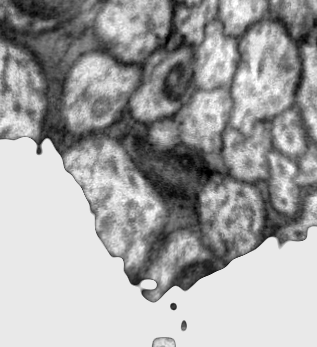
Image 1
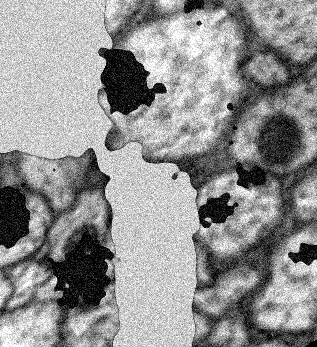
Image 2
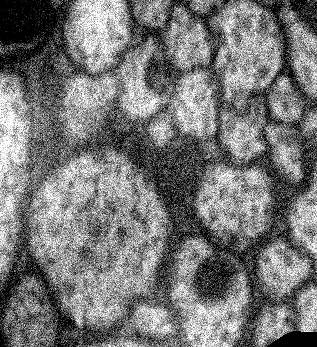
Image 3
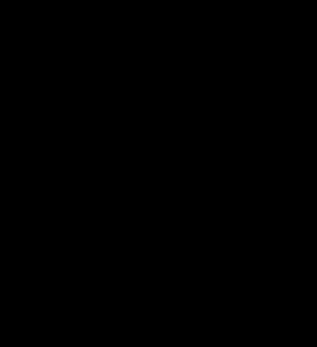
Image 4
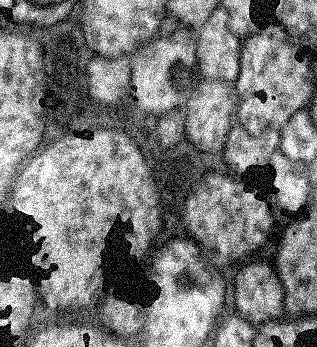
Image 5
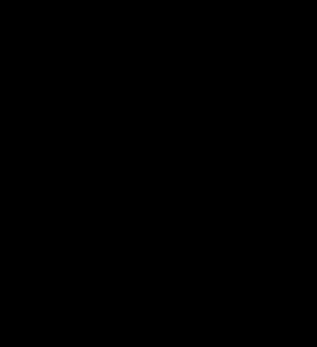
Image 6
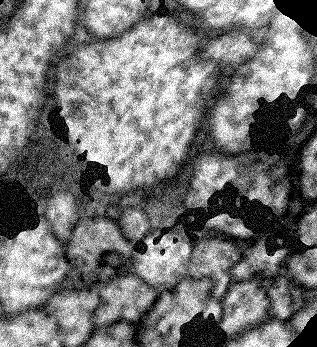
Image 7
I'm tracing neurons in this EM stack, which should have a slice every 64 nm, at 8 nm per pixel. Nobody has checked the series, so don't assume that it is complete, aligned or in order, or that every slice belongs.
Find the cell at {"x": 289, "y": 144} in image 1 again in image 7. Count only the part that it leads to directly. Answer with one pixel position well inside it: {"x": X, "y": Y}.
{"x": 245, "y": 303}

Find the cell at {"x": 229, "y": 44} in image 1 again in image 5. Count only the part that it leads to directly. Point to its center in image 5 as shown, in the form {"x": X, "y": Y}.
{"x": 219, "y": 51}

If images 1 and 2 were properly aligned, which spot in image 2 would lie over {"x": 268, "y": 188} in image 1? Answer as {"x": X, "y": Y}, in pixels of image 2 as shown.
{"x": 222, "y": 272}

